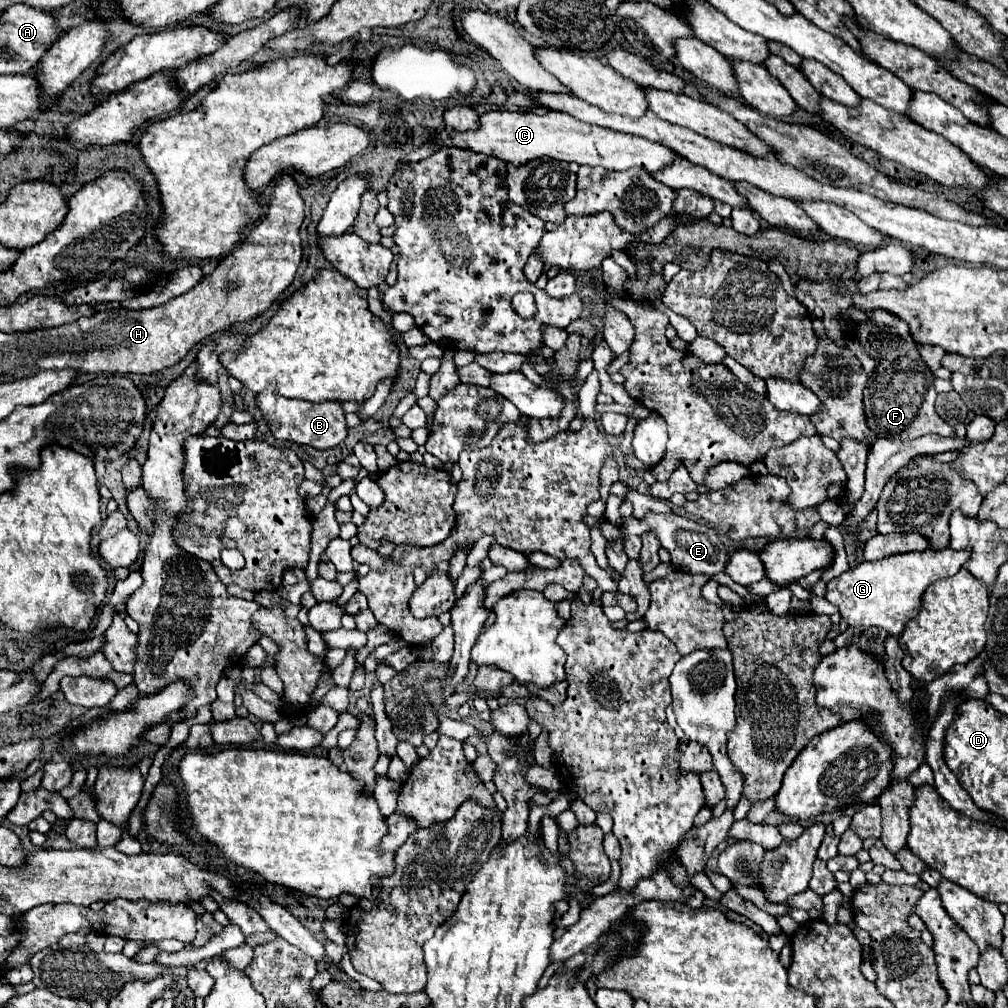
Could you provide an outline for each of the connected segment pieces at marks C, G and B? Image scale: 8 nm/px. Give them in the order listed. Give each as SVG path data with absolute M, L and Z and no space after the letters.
M486 112L480 116L480 122L480 130L454 132L452 136L442 130L440 134L436 134L436 138L444 146L468 148L474 152L502 158L510 164L526 164L534 158L548 156L564 162L602 166L604 170L628 170L632 166L640 166L648 174L656 174L658 170L662 170L662 166L670 166L670 162L678 158L678 154L674 154L674 150L670 150L668 146L650 142L642 136L606 130L602 126L582 122L566 112L550 112L544 116L534 112Z
M924 550L924 552L906 552L898 556L888 556L876 562L860 562L858 566L846 570L838 578L828 582L824 598L834 604L854 634L876 626L884 628L888 634L902 634L906 622L914 618L920 610L922 592L936 580L954 576L962 564L970 558L970 550L954 552L946 550Z
M270 384L264 392L258 394L256 404L264 412L264 416L268 418L270 430L278 440L290 440L290 442L314 446L318 450L326 450L326 448L336 448L346 438L348 428L344 422L344 412L340 408L340 402L312 404L312 402L284 398L276 392L274 384Z

